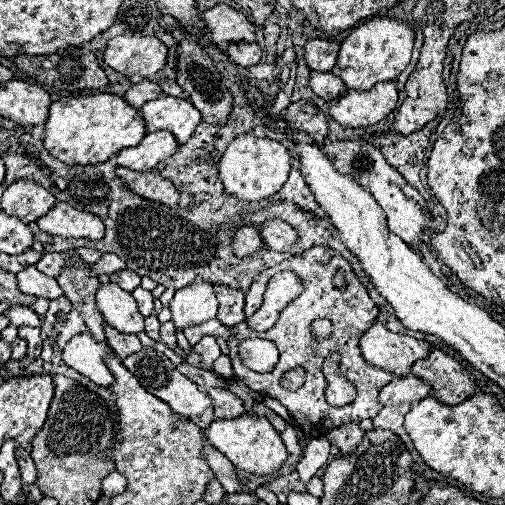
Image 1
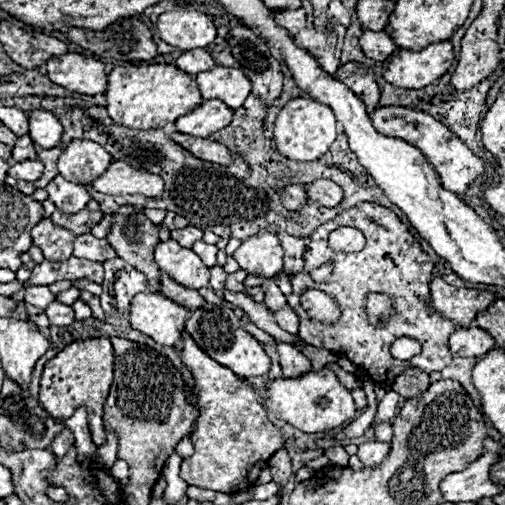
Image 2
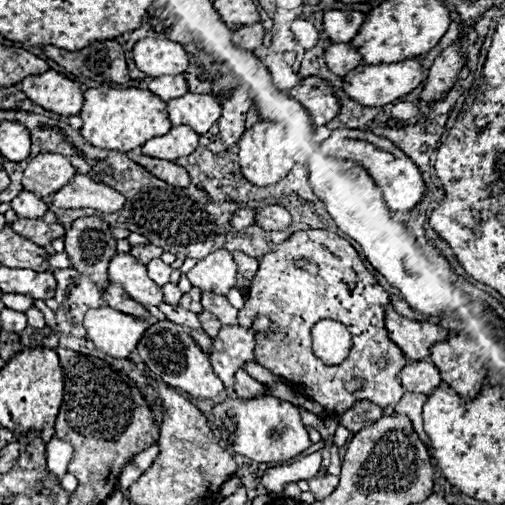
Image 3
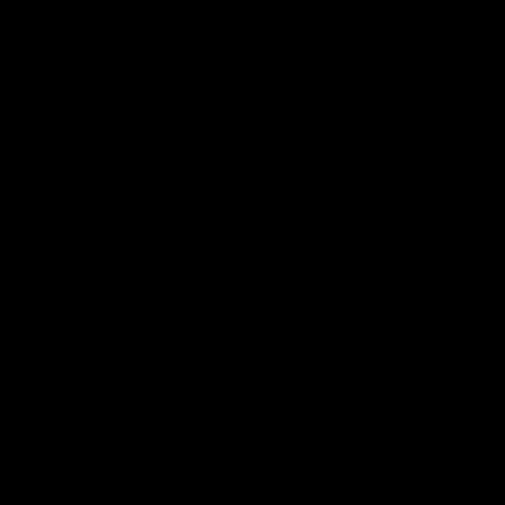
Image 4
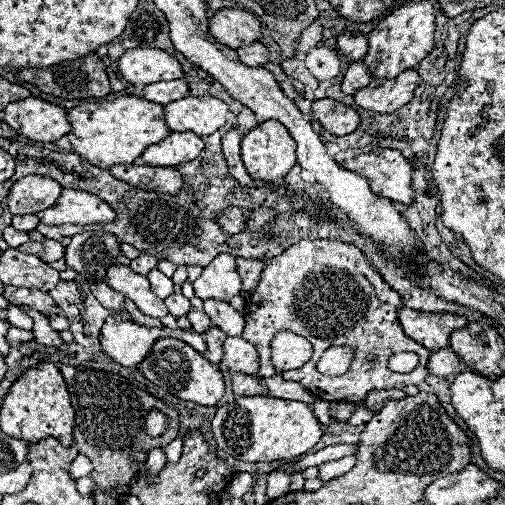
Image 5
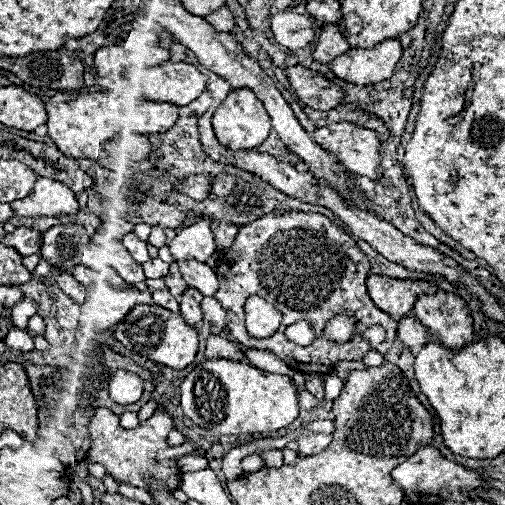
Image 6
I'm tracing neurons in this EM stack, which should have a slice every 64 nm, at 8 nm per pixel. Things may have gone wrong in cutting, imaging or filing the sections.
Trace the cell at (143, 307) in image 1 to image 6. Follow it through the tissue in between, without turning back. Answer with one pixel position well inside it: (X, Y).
(139, 249)

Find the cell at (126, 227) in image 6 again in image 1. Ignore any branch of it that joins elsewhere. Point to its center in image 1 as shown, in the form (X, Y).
(127, 279)

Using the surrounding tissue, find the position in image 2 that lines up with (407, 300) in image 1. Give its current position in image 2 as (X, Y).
(467, 255)

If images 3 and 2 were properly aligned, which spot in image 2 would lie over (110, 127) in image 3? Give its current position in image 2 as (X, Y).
(140, 105)

